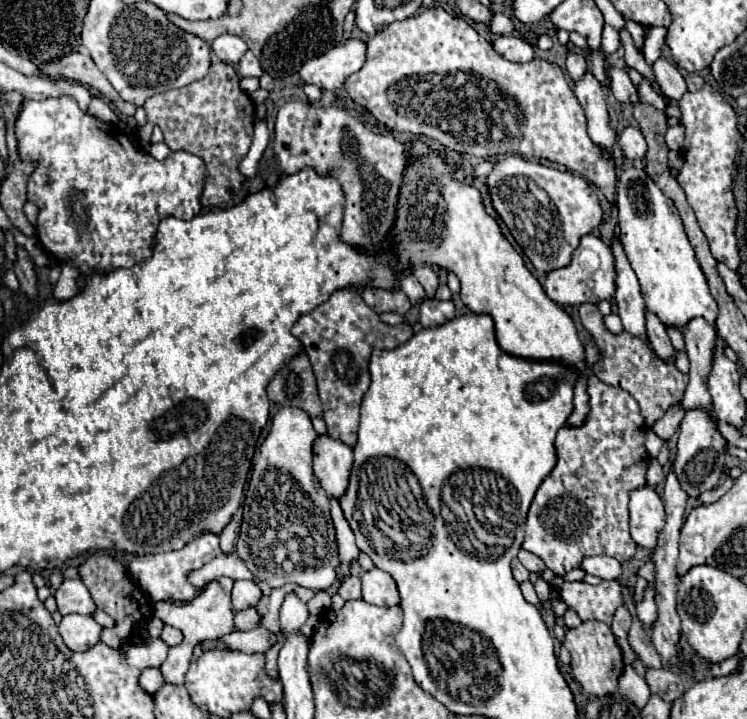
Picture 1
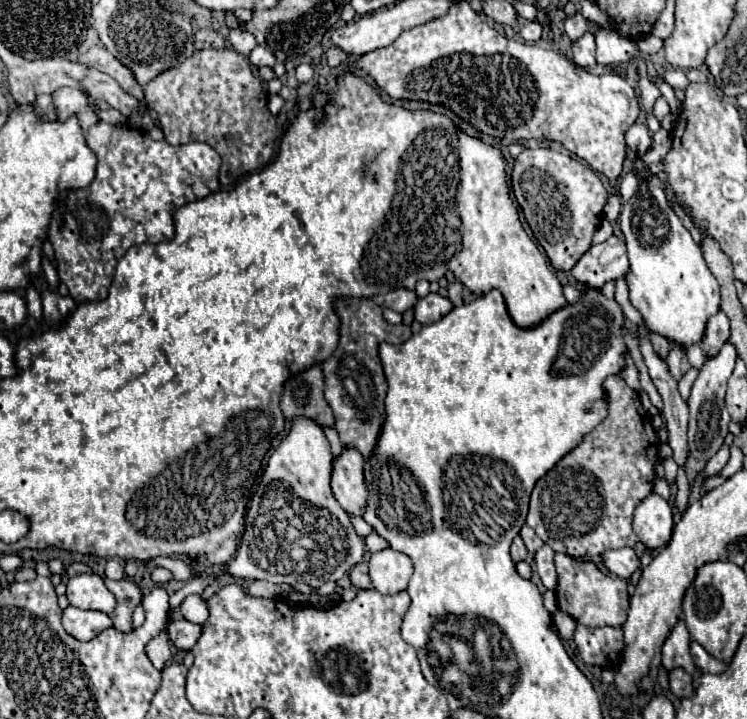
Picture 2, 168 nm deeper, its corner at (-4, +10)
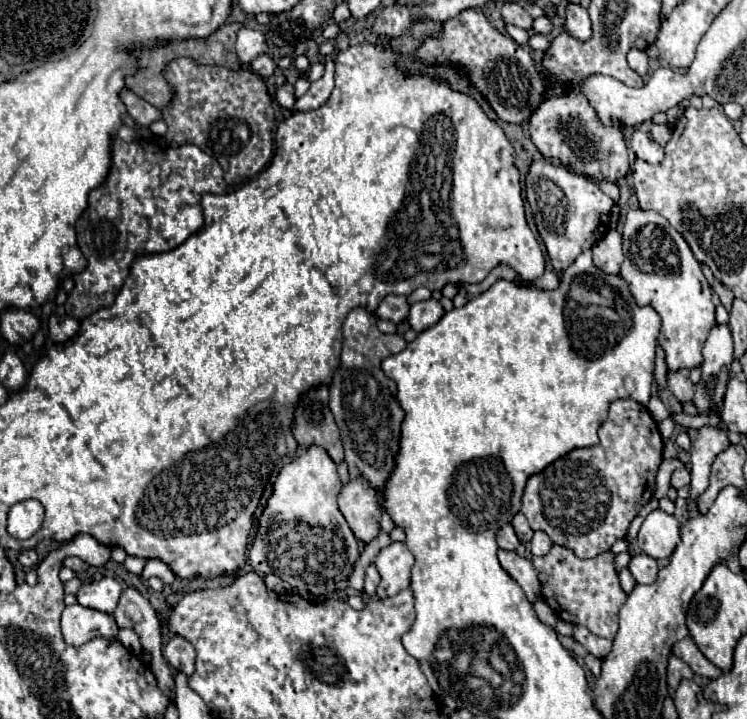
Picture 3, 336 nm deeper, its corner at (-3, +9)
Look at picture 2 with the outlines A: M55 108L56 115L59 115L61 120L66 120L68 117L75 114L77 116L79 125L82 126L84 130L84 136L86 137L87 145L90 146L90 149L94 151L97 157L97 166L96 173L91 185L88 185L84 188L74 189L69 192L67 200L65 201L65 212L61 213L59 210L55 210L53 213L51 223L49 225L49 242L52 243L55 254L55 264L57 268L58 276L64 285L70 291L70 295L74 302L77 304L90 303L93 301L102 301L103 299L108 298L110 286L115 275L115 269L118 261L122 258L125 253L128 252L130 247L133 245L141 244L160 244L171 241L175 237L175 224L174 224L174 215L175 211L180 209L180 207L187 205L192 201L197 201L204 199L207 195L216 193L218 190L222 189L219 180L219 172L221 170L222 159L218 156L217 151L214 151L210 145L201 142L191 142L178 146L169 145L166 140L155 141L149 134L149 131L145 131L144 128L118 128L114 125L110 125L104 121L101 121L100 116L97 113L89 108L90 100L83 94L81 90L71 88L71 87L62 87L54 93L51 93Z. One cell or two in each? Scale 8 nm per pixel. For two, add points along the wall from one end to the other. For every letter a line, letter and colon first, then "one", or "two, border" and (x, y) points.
A: one

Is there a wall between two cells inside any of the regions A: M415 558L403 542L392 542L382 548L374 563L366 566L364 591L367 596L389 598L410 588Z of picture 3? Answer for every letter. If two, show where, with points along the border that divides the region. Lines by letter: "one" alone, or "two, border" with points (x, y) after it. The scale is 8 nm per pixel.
A: two, border (374, 562), (379, 577), (375, 589), (376, 596)

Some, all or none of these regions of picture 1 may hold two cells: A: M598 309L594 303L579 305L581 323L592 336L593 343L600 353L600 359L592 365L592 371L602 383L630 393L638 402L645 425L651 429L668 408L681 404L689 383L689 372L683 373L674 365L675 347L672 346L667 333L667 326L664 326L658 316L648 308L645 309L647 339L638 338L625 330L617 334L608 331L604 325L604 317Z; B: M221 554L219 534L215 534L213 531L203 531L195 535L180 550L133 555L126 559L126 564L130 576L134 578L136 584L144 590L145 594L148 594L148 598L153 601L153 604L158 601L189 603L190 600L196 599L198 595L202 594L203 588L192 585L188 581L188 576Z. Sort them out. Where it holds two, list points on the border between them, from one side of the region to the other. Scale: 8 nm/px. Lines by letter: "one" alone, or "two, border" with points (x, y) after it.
A: two, border (647, 339), (651, 348), (660, 357), (672, 362)
B: one

